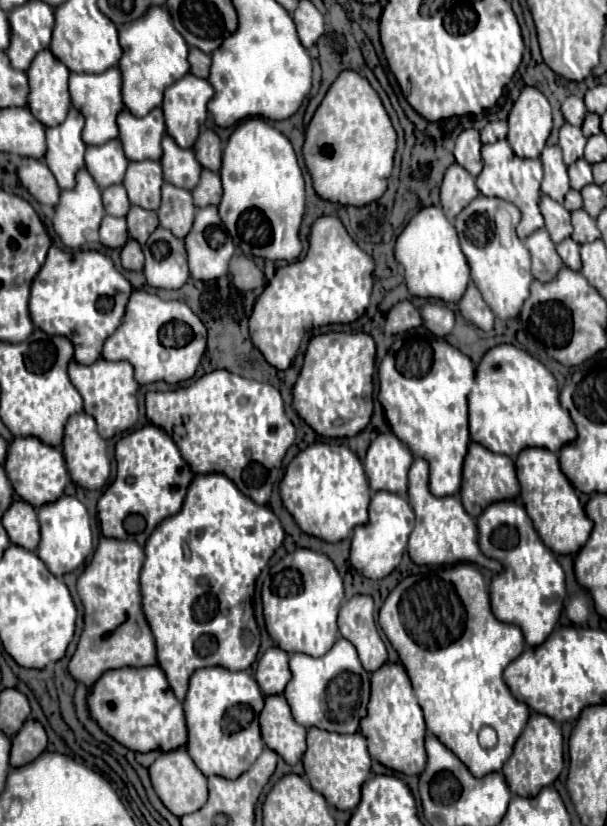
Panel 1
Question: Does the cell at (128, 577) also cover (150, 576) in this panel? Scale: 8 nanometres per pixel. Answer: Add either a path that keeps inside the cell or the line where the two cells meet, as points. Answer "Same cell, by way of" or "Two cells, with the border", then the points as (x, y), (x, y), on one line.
Two cells, with the border (144, 547), (145, 562), (140, 572), (140, 590), (142, 593), (142, 608), (150, 625), (150, 630), (154, 635), (156, 656)

